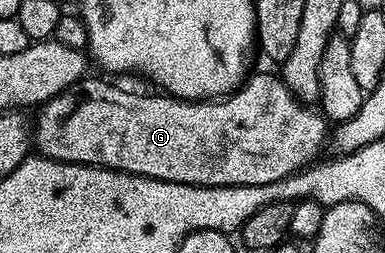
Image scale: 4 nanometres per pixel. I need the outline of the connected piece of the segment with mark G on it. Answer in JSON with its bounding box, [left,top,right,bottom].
[34,72,330,188]

